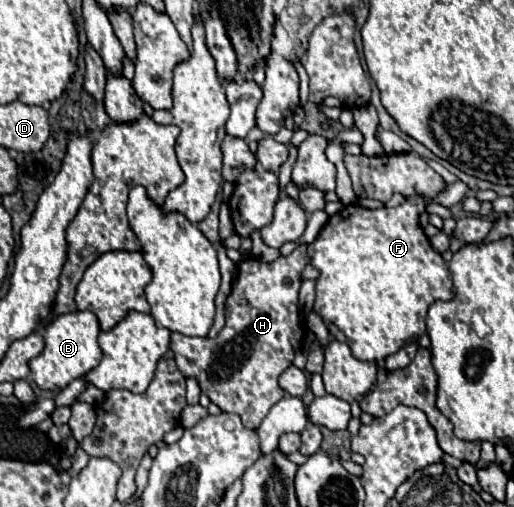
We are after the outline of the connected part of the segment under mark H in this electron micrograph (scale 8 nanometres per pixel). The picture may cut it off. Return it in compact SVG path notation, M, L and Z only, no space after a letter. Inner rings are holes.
M299 244L289 256L279 256L273 262L257 258L239 262L239 276L227 296L227 322L217 334L217 350L221 354L215 354L215 340L171 334L171 350L179 370L197 378L209 400L223 412L237 414L245 428L255 430L269 408L285 396L277 380L305 342L307 328L299 306L299 288L307 260L307 244ZM241 298L247 304L241 304Z

